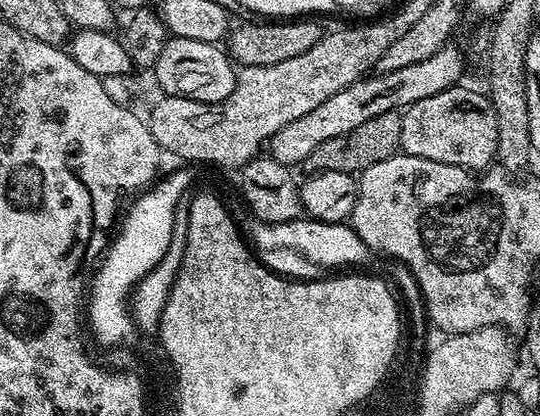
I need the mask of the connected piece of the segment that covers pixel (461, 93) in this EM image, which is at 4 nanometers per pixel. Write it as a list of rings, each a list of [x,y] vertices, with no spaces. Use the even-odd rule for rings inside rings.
[[[463,84],[450,86],[437,96],[425,96],[402,111],[399,150],[409,156],[453,164],[472,172],[482,172],[496,161],[498,152],[497,112],[486,93],[466,90]]]

